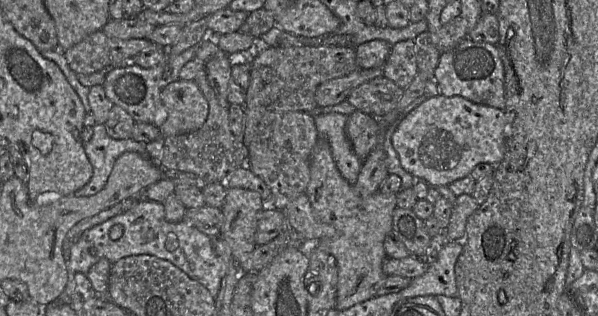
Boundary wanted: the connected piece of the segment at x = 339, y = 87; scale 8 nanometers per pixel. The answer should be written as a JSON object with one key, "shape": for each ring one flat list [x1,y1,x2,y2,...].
{"shape":[[382,67,358,69,348,75,334,78,320,84,315,93,315,100,319,107,339,104,347,99,353,89,359,85,383,76]]}

